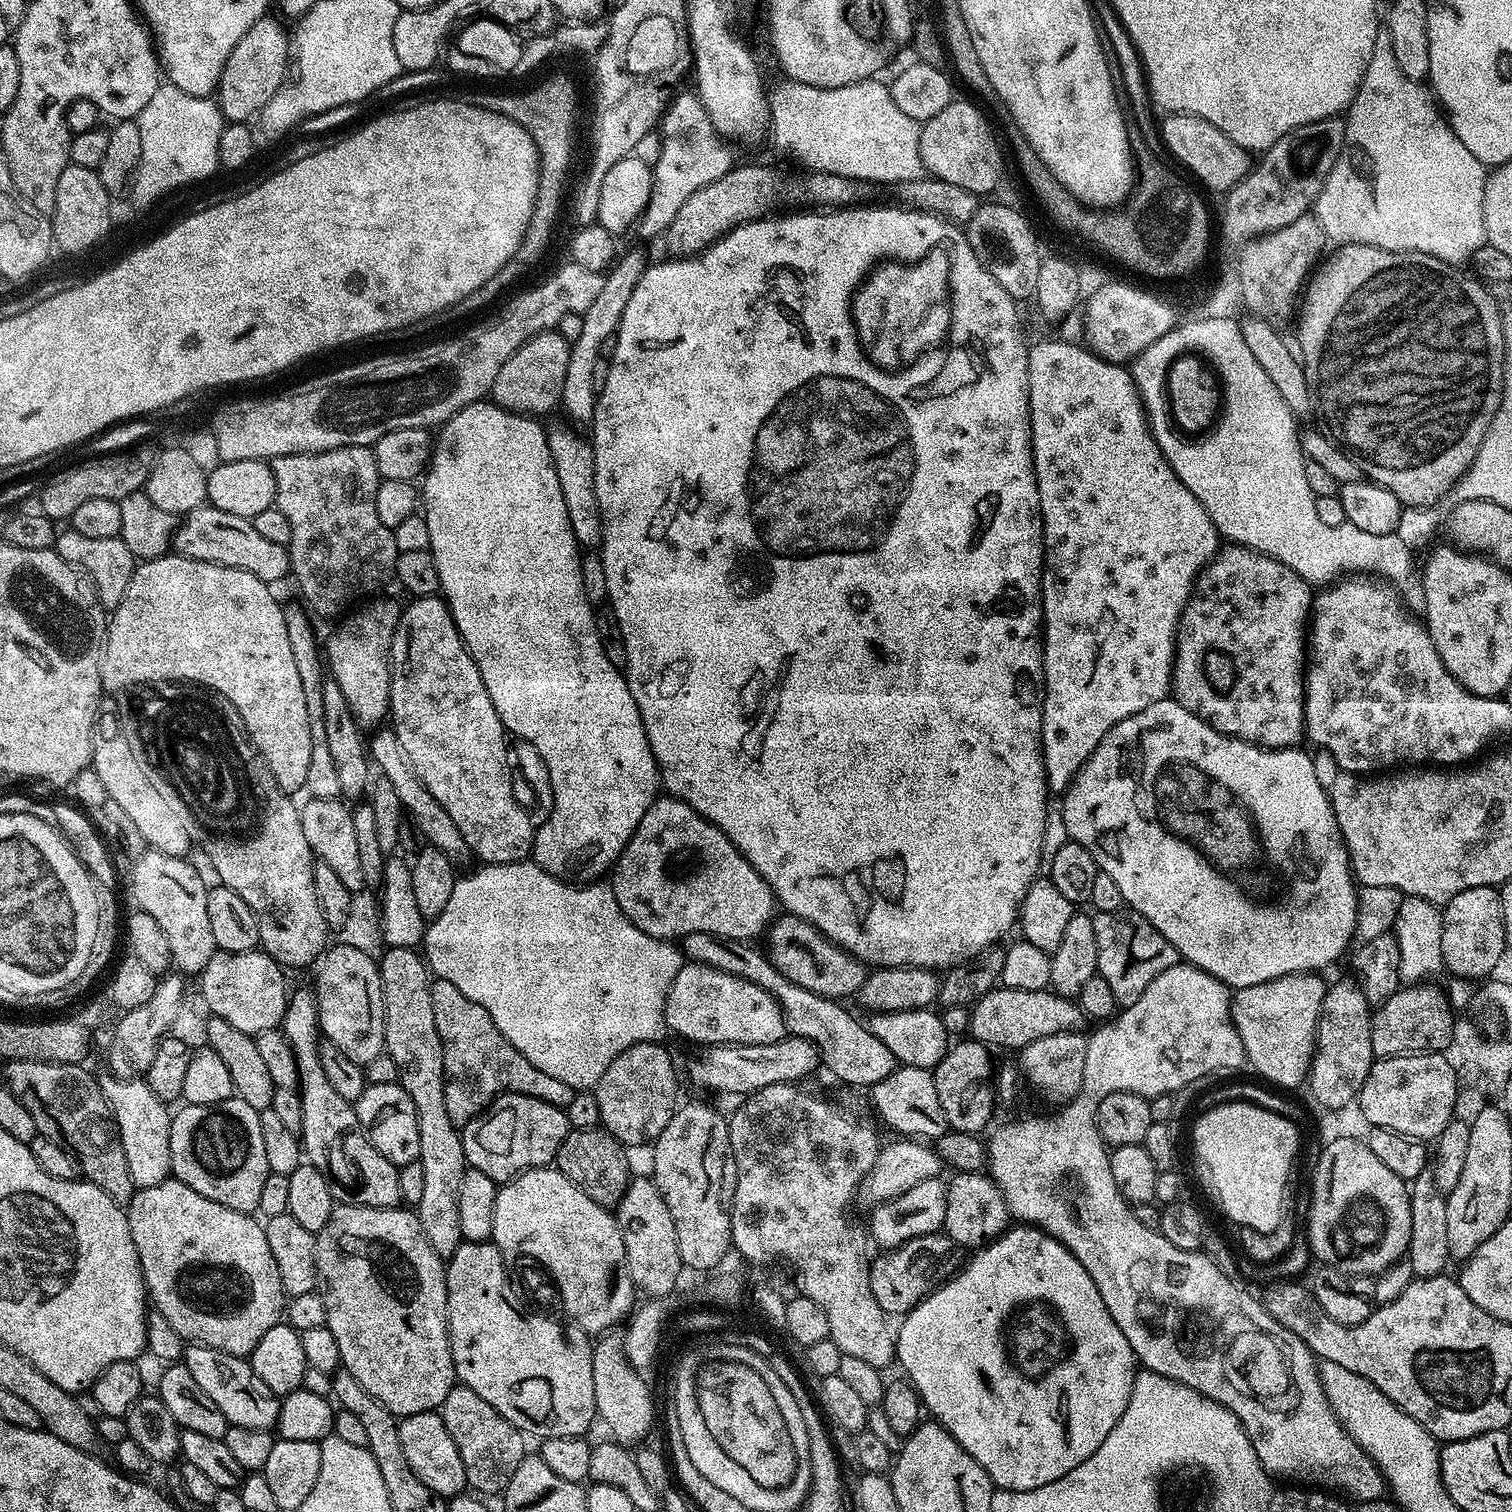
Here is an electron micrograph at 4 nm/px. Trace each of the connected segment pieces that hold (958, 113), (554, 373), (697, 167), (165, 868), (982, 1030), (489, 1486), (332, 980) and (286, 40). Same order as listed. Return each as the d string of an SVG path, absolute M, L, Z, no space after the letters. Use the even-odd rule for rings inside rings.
M953 99L944 110L938 110L929 120L923 121L920 129L920 153L925 171L931 176L943 180L943 182L954 183L963 190L975 194L988 192L1000 180L1000 171L1004 168L1004 160L1000 157L1000 144L988 125L988 120L968 100Z
M557 330L540 332L537 336L531 336L524 345L513 354L498 370L498 378L494 378L490 396L500 407L507 409L508 412L519 412L525 416L533 418L543 417L543 412L548 412L552 407L560 404L562 394L562 382L566 382L566 362L570 362L570 344Z
M677 91L660 117L660 153L658 162L652 165L652 193L646 210L640 216L638 229L644 236L663 237L674 216L686 203L686 198L710 182L718 182L724 174L734 167L732 161L733 145L710 122L700 97L695 91Z
M148 850L136 864L131 865L130 872L135 907L150 914L150 918L155 918L158 926L162 926L166 942L170 942L173 965L181 973L199 974L218 949L214 942L214 930L210 930L210 913L206 911L209 885L204 884L199 870L190 861L182 856Z
M995 986L971 1005L967 1031L971 1039L993 1049L1019 1050L1030 1042L1038 1042L1038 1038L1046 1038L1055 1032L1080 1032L1084 1022L1086 1023L1086 1015L1075 999L1057 996L1051 990L1010 990Z
M461 1383L446 1394L446 1402L438 1411L442 1422L446 1422L446 1430L450 1430L450 1438L454 1438L454 1446L458 1446L458 1454L462 1454L469 1485L473 1489L476 1487L477 1493L503 1493L510 1478L514 1478L514 1470L518 1470L518 1462L522 1462L526 1454L525 1433L502 1418L502 1414L498 1414L498 1410L494 1410L486 1398L478 1398L474 1390Z
M335 943L325 951L316 970L314 995L323 1039L338 1046L350 1062L358 1062L362 1066L374 1062L374 1058L385 1051L384 995L379 963L362 950Z
M275 15L259 16L238 38L234 50L230 50L230 58L226 58L226 66L222 66L220 81L214 93L216 105L228 122L251 121L263 108L266 102L286 83L284 71L290 68L290 32L279 24L281 21ZM289 44L289 52L288 52Z

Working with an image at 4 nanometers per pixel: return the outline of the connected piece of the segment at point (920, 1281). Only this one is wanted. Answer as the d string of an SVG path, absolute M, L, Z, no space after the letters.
M943 1231L931 1232L918 1238L910 1238L897 1248L881 1251L880 1257L873 1259L868 1266L870 1274L870 1294L874 1294L878 1306L889 1317L900 1318L920 1300L923 1300L933 1288L944 1283L958 1268L958 1260L952 1257L954 1245L952 1239Z

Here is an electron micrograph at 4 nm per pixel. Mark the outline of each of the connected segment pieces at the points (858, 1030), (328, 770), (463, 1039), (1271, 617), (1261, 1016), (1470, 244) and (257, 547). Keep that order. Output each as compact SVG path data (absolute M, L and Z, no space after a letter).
M695 932L683 937L682 951L691 963L705 964L714 970L722 970L731 976L754 982L754 986L762 986L776 1001L784 1015L785 1029L793 1036L806 1038L820 1052L823 1067L829 1068L838 1079L852 1088L870 1090L882 1078L890 1078L898 1067L894 1053L874 1038L867 1023L863 1019L855 1020L843 1007L843 1003L828 1000L825 996L814 994L786 978L768 961L767 955L760 952L751 943L742 940L727 940L714 934Z
M299 603L284 608L286 634L290 641L290 651L294 653L294 663L298 670L298 679L302 682L302 694L306 694L306 718L310 718L310 771L306 773L304 787L309 797L317 800L335 800L341 795L338 786L338 773L330 746L326 746L326 729L322 723L322 686L326 679L326 664L322 659L322 644L316 641L316 632L308 621L309 613Z
M433 979L430 1002L434 1002L434 1026L438 1026L444 1055L446 1114L450 1114L453 1124L463 1126L469 1120L477 1119L503 1092L533 1096L565 1110L570 1102L574 1102L576 1089L538 1070L538 1066L522 1058L522 1054L518 1054L518 1050L506 1042L502 1030L494 1026L494 1018L490 1018L490 1014L486 1014L478 1002L470 1002L470 998L466 998L458 986Z
M1225 543L1200 571L1194 595L1184 606L1176 628L1176 656L1172 659L1175 699L1214 730L1237 736L1259 748L1294 748L1305 739L1304 673L1306 629L1314 599L1305 580L1265 552Z
M1299 972L1270 982L1258 982L1258 986L1237 988L1231 993L1232 1025L1242 1038L1247 1063L1250 1068L1252 1064L1261 1081L1269 1080L1264 1082L1277 1089L1296 1088L1303 1085L1308 1076L1312 1052L1316 1048L1320 1003L1326 991L1326 980L1322 977Z
M1377 31L1368 65L1362 74L1359 86L1356 88L1356 94L1352 97L1352 102L1346 109L1344 144L1338 149L1336 160L1333 161L1332 168L1324 177L1320 186L1320 193L1316 195L1314 201L1314 215L1325 237L1332 239L1333 236L1336 242L1378 246L1391 252L1430 252L1443 260L1467 261L1473 251L1485 243L1484 219L1482 218L1485 179L1486 165L1478 158L1474 158L1474 154L1470 154L1470 150L1466 150L1466 146L1462 146L1462 138L1458 138L1458 134L1454 134L1454 130L1449 126L1448 118L1444 115L1431 87L1427 83L1410 78L1405 74L1402 66L1398 66L1398 58L1394 58L1394 50L1390 46L1387 31Z
M211 506L195 508L177 523L172 548L175 555L191 560L230 566L234 570L246 570L269 586L276 586L283 576L287 577L292 567L285 545L269 542L263 534L258 534L251 520L238 514L226 514L226 510Z

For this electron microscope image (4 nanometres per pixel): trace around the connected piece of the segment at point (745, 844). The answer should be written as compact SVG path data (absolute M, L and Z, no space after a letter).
M841 206L841 207L839 207L839 208L837 208L837 209L835 209L835 210L808 210L808 211L812 211L812 212L800 212L800 213L798 213L798 214L797 214L797 216L776 216L776 215L777 215L777 214L772 214L772 215L769 215L769 216L768 216L768 217L767 217L767 218L761 218L761 219L759 219L759 220L751 220L751 222L750 222L750 223L749 223L749 224L739 224L739 226L737 226L737 227L736 227L736 228L734 228L734 229L732 229L732 231L730 231L730 232L728 232L728 233L727 233L727 234L726 234L726 235L725 235L725 236L722 236L722 237L720 237L720 239L719 239L719 240L716 240L716 241L715 241L715 242L713 242L713 243L712 243L712 245L711 245L711 246L710 246L710 247L708 247L708 248L706 248L706 249L704 249L704 251L702 251L702 252L698 252L698 253L696 253L696 255L694 255L694 256L685 256L685 257L683 257L683 258L667 258L667 259L668 259L668 260L664 260L664 261L662 261L662 262L661 262L661 264L652 264L652 263L649 263L649 264L648 264L648 265L647 265L647 267L645 267L645 269L644 269L644 273L643 273L643 274L642 274L642 278L638 278L638 286L634 286L634 294L630 294L630 302L626 302L626 310L622 310L622 318L621 318L621 319L620 319L620 325L619 325L619 326L618 326L618 327L616 327L616 334L617 334L617 338L618 338L618 347L617 347L617 348L616 348L616 349L615 349L615 355L614 355L614 358L613 358L613 359L612 359L612 360L611 360L611 361L610 361L610 363L609 363L609 366L608 366L608 373L607 373L607 374L606 374L606 386L605 386L605 387L604 387L604 388L602 388L602 389L599 389L599 392L598 392L598 395L597 395L597 397L596 397L596 416L595 416L595 418L594 418L594 419L593 419L593 420L592 420L592 422L591 422L591 425L590 425L590 431L592 431L592 436L591 436L591 435L590 435L590 443L591 443L591 446L592 446L592 453L593 453L593 454L594 454L594 490L595 490L595 491L596 491L596 497L597 497L597 498L598 498L598 506L599 506L599 507L600 507L600 517L601 517L601 518L602 518L602 522L603 522L603 523L604 523L604 543L603 543L603 545L602 545L602 559L603 559L603 561L604 561L604 569L605 569L605 570L606 570L606 590L607 590L607 591L608 591L608 599L607 599L607 603L608 603L608 604L609 604L609 605L611 605L611 604L612 604L612 608L610 608L610 612L611 612L611 615L613 615L613 616L615 616L615 617L616 617L616 621L617 621L617 622L618 622L618 626L619 626L619 627L620 627L620 629L621 629L621 630L622 630L622 638L623 638L623 639L624 639L624 641L625 641L625 642L626 642L626 666L625 666L625 667L624 667L624 669L623 669L623 670L622 670L622 671L623 671L623 673L624 673L624 678L625 678L625 680L627 680L627 682L628 682L628 689L629 689L629 690L630 690L630 694L634 694L634 702L635 702L635 703L636 703L636 705L637 705L637 706L638 706L638 714L642 714L642 722L643 722L643 723L644 723L644 729L645 729L645 730L646 730L646 734L647 734L647 735L648 735L648 741L649 741L649 742L650 742L650 750L651 750L651 751L652 751L652 753L653 753L653 754L654 754L654 758L655 758L655 759L656 759L656 766L657 766L657 768L659 768L659 769L660 769L660 782L661 782L661 785L662 785L662 788L663 788L663 791L664 791L664 792L665 792L665 793L667 793L667 795L669 795L669 796L678 796L678 797L680 797L680 799L681 799L681 800L685 800L685 802L687 802L687 804L688 804L688 805L690 805L690 807L692 807L692 808L693 808L693 810L694 810L694 811L696 811L696 812L697 812L697 813L698 813L698 814L702 814L702 818L706 818L706 819L707 819L707 820L708 820L708 821L710 821L710 822L711 822L711 823L712 823L712 824L713 824L713 825L714 825L714 826L718 826L718 830L722 830L722 834L726 834L726 835L727 835L727 836L728 836L728 837L729 837L729 838L730 838L730 842L734 842L734 846L738 846L738 850L739 850L739 851L740 851L740 853L741 853L741 854L743 854L743 855L744 855L744 857L746 857L746 859L747 859L747 860L748 860L748 861L749 861L749 862L750 862L750 866L754 866L754 870L758 870L758 874L762 874L762 878L763 878L763 879L764 879L764 880L765 880L765 881L766 881L766 882L767 882L767 883L768 883L768 885L769 885L769 886L770 886L770 887L772 887L772 893L774 893L774 895L775 895L775 896L776 896L776 899L777 899L777 901L778 901L778 904L779 904L779 907L780 907L780 908L781 908L781 909L783 909L783 911L784 911L784 912L785 912L785 913L788 913L788 914L791 914L791 915L794 915L794 916L797 916L797 917L798 917L798 918L802 918L802 919L803 919L803 920L805 920L805 921L806 921L806 922L810 922L810 923L811 923L811 924L813 924L813 926L815 926L815 928L817 928L817 929L818 929L818 930L819 930L819 932L820 932L820 933L822 933L822 935L823 935L823 936L825 936L825 937L826 937L826 938L830 938L830 939L831 939L831 940L832 940L832 941L833 941L833 942L835 942L835 944L836 944L836 945L838 945L838 947L840 947L840 948L842 948L842 949L844 949L844 951L845 951L845 952L849 952L849 953L850 953L850 955L851 955L851 956L856 956L856 957L858 957L858 958L859 958L859 960L863 960L863 961L864 961L864 963L865 963L865 965L868 965L868 966L875 966L875 967L876 967L876 968L930 968L930 969L933 969L933 970L949 970L949 969L952 969L952 968L953 968L953 967L955 967L955 966L956 966L956 965L957 965L957 964L963 964L963 963L965 963L965 962L967 962L967 961L970 961L970 959L971 959L971 958L972 958L972 957L973 957L973 956L976 956L976 955L978 955L978 954L979 954L979 953L980 953L980 952L982 952L982 951L984 951L984 950L986 950L986 949L987 949L987 948L989 948L989 947L991 947L991 946L992 946L992 945L995 945L995 944L996 944L996 943L997 943L997 942L1000 942L1000 941L1003 941L1003 940L1002 940L1002 938L1003 938L1003 936L1004 936L1004 935L1006 935L1006 934L1007 934L1007 932L1008 932L1008 931L1010 931L1010 930L1011 930L1011 928L1012 928L1012 931L1013 931L1013 929L1015 929L1015 928L1016 928L1016 927L1017 927L1017 924L1018 924L1018 921L1019 921L1019 919L1020 919L1020 907L1021 907L1021 906L1022 906L1022 902L1023 902L1023 901L1024 901L1024 899L1025 899L1025 898L1026 898L1026 890L1030 890L1030 886L1031 886L1031 885L1032 885L1032 883L1033 883L1033 882L1035 882L1035 881L1036 881L1036 879L1038 879L1038 877L1039 877L1039 876L1040 876L1040 875L1041 875L1041 872L1042 872L1042 869L1041 869L1041 867L1040 867L1040 859L1041 859L1041 858L1042 858L1042 830L1046 830L1046 818L1047 818L1047 817L1048 817L1048 813L1049 813L1049 811L1050 811L1050 805L1048 805L1048 799L1050 799L1050 793L1049 793L1049 791L1048 791L1048 783L1047 783L1047 782L1046 782L1046 770L1045 770L1045 769L1044 769L1044 747L1043 747L1043 746L1042 746L1042 714L1043 714L1043 713L1044 713L1044 642L1043 642L1043 639L1042 639L1042 605L1041 605L1041 602L1040 602L1040 575L1041 575L1041 574L1042 574L1042 573L1044 573L1044 519L1042 519L1042 518L1041 518L1041 517L1040 517L1040 495L1039 495L1039 494L1038 494L1038 486L1037 486L1037 485L1036 485L1036 471L1035 471L1035 470L1034 470L1034 462L1033 462L1033 461L1032 461L1032 423L1031 423L1031 422L1030 422L1030 410L1029 410L1029 409L1028 409L1028 350L1029 350L1029 347L1030 347L1030 344L1029 344L1029 341L1027 341L1027 342L1026 342L1026 341L1024 341L1024 332L1023 332L1023 330L1022 330L1022 329L1020 329L1020 316L1019 316L1019 314L1018 314L1018 313L1016 313L1016 304L1017 304L1017 301L1016 301L1016 300L1015 300L1015 299L1014 299L1014 297L1013 297L1013 296L1012 296L1012 295L1010 295L1010 293L1009 293L1009 292L1007 292L1007 291L1006 291L1006 290L1002 290L1002 286L998 286L998 282L997 282L997 281L996 281L996 279L995 279L995 278L994 278L994 274L990 274L990 270L986 270L986 266L982 266L982 262L978 262L978 258L977 258L977 257L976 257L976 255L975 255L975 254L974 254L974 250L972 250L972 249L971 249L971 248L970 248L970 242L969 242L969 241L968 241L968 240L967 240L967 238L966 238L966 237L965 237L965 236L964 236L964 233L963 233L963 231L961 231L961 229L960 229L960 228L959 228L959 227L957 227L957 225L956 225L956 224L955 224L955 223L953 223L953 221L951 221L951 220L949 220L949 219L945 219L945 218L944 218L944 217L942 217L942 216L937 216L937 215L936 215L936 214L934 214L934 213L932 213L932 212L926 212L926 211L917 211L917 210L913 210L913 209L912 209L912 208L911 208L911 207L908 207L908 206L899 206L899 207L900 207L900 208L856 208L856 207L857 207L857 206Z

